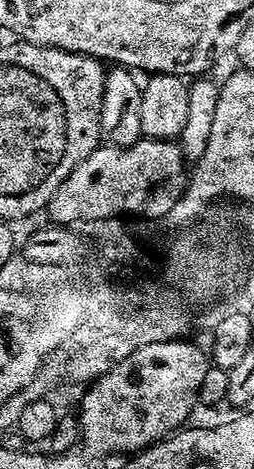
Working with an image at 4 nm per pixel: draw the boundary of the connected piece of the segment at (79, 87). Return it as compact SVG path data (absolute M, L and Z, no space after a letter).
M64 52L64 142L70 142L70 152L60 162L58 170L54 172L54 178L50 178L38 192L30 194L22 202L22 213L27 218L33 217L34 212L49 209L54 195L81 164L94 152L97 152L102 140L102 99L104 98L104 86L108 75L103 61L93 60L90 56L78 56L75 52Z

